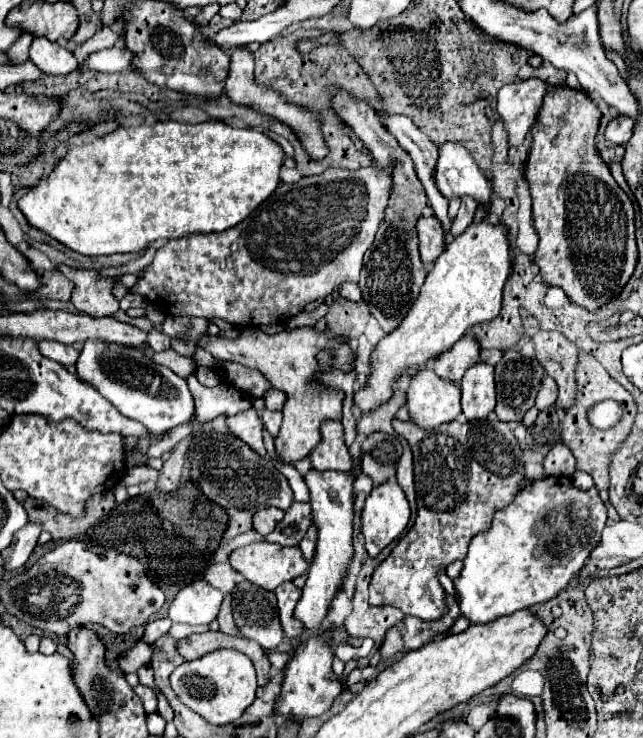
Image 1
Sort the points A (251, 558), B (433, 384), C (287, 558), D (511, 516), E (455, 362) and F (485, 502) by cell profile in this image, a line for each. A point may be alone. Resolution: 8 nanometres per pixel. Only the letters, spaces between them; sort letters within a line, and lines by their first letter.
A C
B
D
E
F

